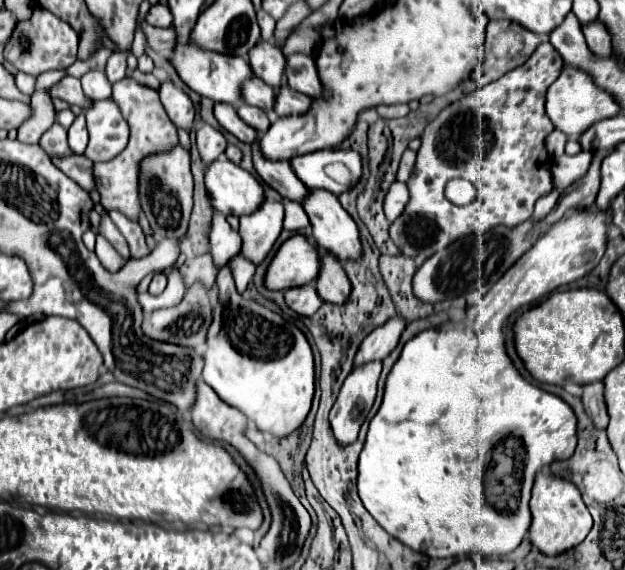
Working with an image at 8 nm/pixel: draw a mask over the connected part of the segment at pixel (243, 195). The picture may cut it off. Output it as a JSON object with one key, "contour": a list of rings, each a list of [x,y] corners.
{"contour":[[[224,157],[216,159],[206,169],[206,191],[210,195],[212,207],[224,215],[250,215],[264,201],[264,189],[260,181]]]}

